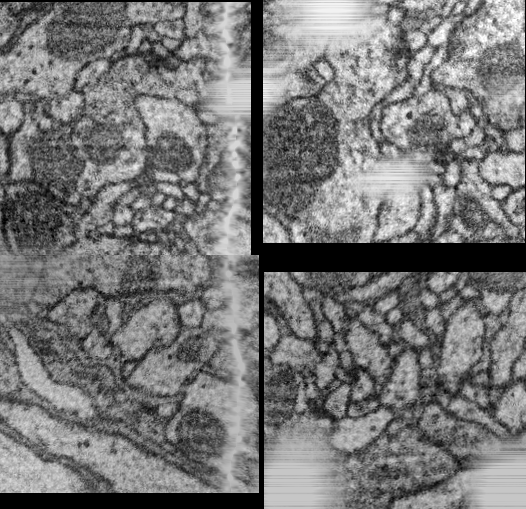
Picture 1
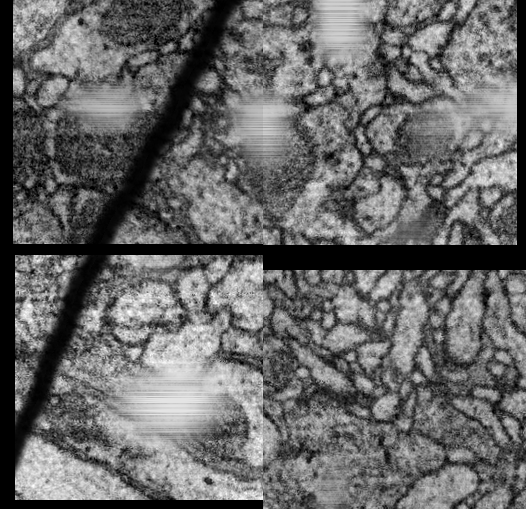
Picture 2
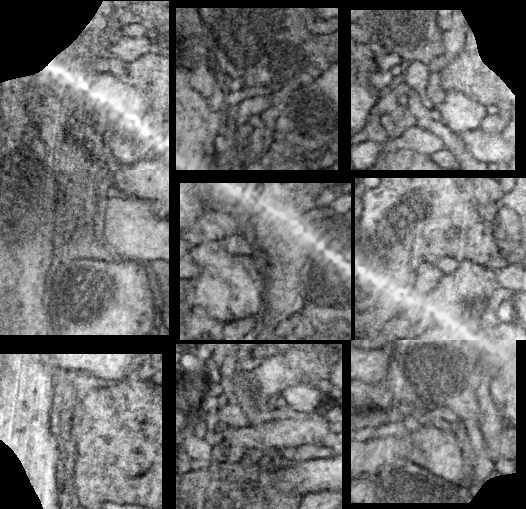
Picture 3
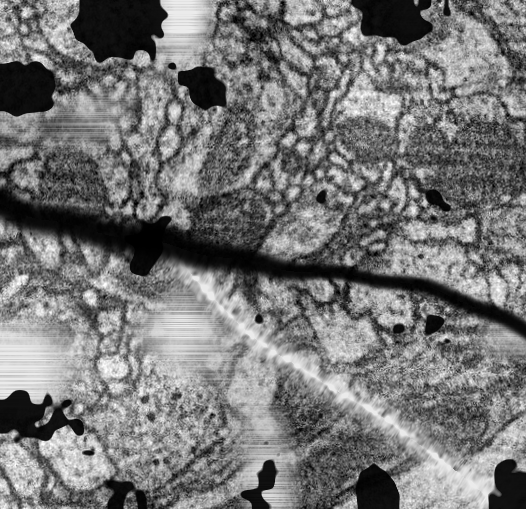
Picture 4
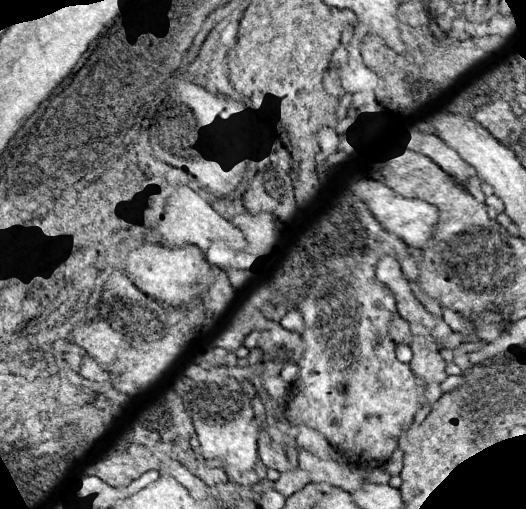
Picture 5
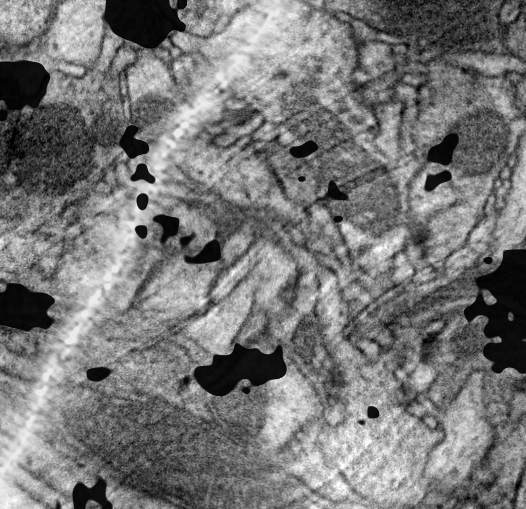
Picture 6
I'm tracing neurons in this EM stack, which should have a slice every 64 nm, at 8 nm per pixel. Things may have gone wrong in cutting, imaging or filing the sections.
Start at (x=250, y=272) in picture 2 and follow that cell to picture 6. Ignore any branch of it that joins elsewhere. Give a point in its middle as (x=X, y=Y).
(x=279, y=276)

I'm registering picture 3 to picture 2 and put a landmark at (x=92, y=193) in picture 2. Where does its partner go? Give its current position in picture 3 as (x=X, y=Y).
(x=207, y=39)

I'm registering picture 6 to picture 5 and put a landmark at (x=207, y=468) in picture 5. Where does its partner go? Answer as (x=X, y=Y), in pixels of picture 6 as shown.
(x=124, y=65)

